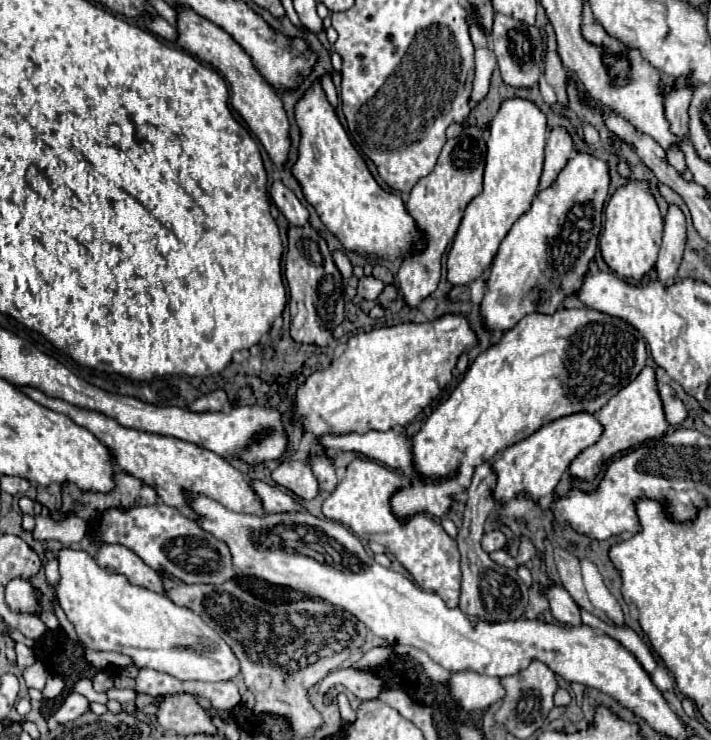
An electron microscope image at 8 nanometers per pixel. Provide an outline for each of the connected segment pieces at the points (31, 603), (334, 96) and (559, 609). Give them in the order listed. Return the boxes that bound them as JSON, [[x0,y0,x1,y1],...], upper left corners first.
[[5,578,41,614],[322,74,338,109],[549,586,581,626]]

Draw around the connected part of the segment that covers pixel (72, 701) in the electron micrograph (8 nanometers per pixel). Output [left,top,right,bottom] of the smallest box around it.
[55,692,89,724]

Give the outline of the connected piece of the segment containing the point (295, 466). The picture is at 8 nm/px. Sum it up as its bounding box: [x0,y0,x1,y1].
[273,462,319,500]

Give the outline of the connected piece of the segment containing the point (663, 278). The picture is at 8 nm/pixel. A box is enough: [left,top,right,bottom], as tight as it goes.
[655,204,687,286]

